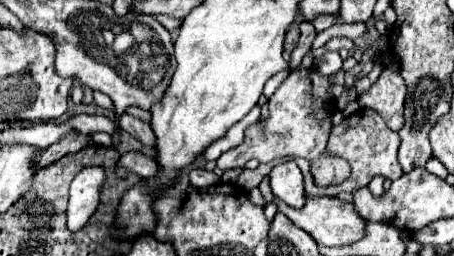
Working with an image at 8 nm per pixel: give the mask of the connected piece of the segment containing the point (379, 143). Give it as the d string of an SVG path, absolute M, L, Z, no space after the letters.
M360 108L356 114L350 114L348 118L344 118L344 122L340 126L334 126L332 132L330 132L330 138L328 138L328 148L326 152L328 154L334 154L334 156L340 156L344 158L348 164L350 164L350 178L340 182L340 184L330 184L330 186L318 186L312 178L310 172L310 162L304 158L294 158L304 174L304 187L308 196L336 196L340 192L356 192L358 188L362 186L368 186L370 180L374 176L384 176L384 178L390 178L390 180L396 180L400 178L404 172L396 160L396 152L398 152L398 144L400 144L400 138L396 132L392 132L386 122L382 122L382 116L376 112L376 110L370 110L370 108Z

